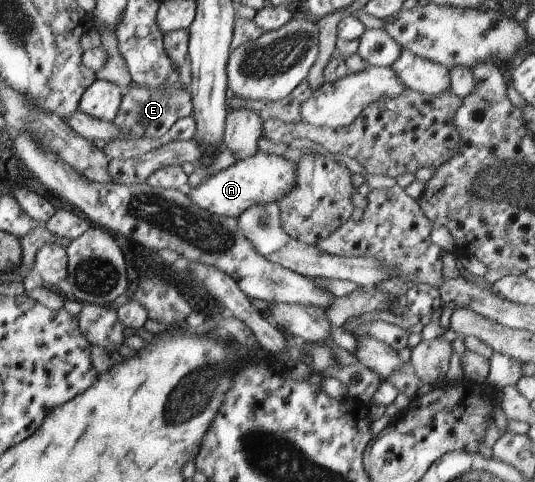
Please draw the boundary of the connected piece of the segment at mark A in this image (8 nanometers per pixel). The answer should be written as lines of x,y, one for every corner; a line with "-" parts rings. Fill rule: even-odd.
257,150
252,156
237,159
228,168
210,175
187,192
187,199
200,210
216,216
235,219
253,204
277,202
287,195
294,184
295,163

